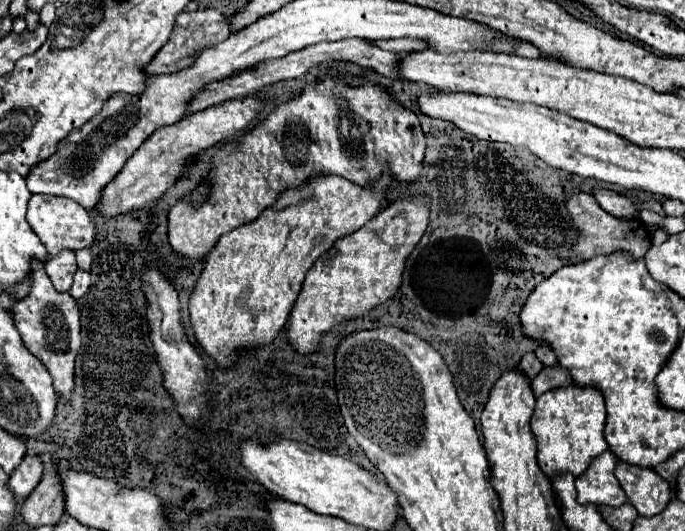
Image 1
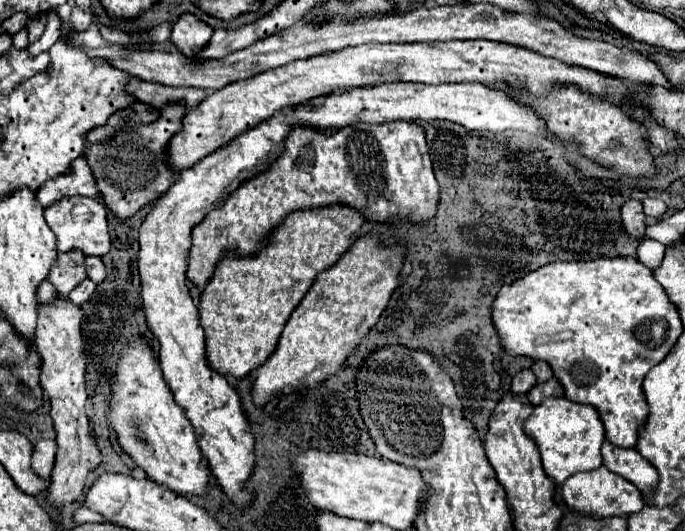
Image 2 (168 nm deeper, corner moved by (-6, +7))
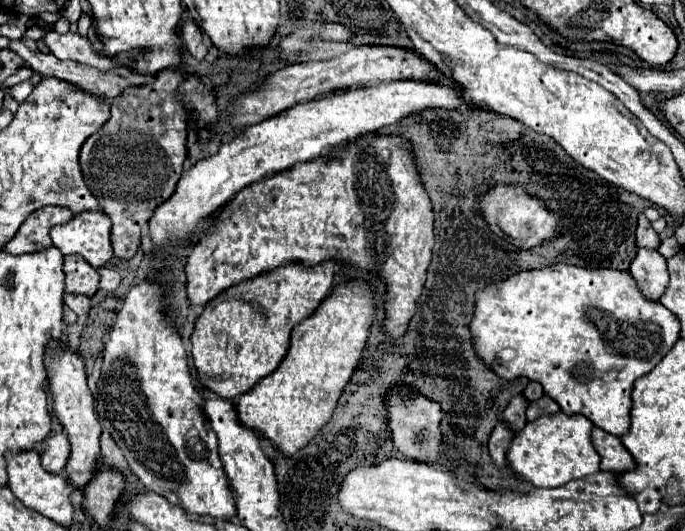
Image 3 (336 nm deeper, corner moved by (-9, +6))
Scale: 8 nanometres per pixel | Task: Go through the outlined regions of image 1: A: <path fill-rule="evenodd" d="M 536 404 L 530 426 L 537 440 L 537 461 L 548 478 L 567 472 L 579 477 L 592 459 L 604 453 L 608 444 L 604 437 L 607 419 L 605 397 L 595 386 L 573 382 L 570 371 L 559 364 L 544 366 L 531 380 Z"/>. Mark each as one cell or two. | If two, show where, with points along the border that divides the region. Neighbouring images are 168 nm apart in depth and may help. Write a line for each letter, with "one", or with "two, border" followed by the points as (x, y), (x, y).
A: two, border (572, 382), (550, 388), (536, 397)

